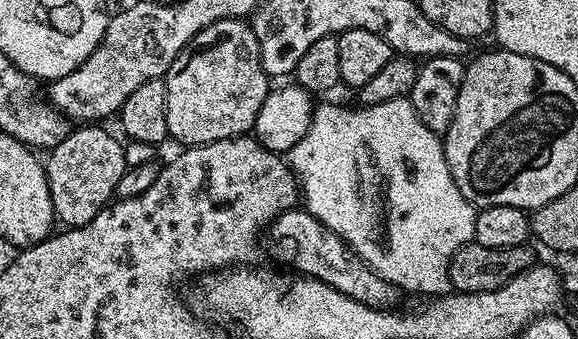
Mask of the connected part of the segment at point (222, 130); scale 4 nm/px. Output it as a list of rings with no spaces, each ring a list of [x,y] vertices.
[[[239,18],[205,26],[177,54],[165,83],[167,135],[179,146],[212,144],[230,136],[248,135],[269,91],[269,77],[259,60],[255,32],[250,23]]]

